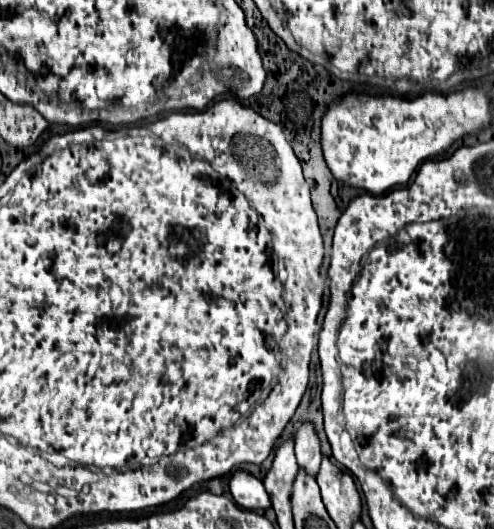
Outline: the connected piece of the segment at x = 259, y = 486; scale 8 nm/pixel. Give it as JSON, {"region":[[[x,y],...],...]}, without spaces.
{"region":[[[236,472],[230,480],[230,492],[238,506],[248,510],[266,510],[270,508],[270,496],[264,484],[248,472]]]}

